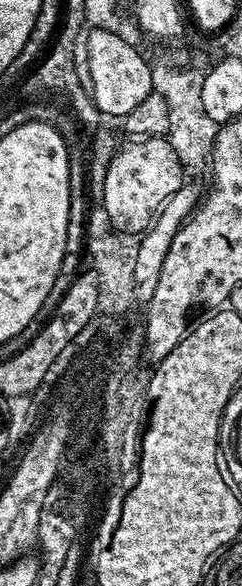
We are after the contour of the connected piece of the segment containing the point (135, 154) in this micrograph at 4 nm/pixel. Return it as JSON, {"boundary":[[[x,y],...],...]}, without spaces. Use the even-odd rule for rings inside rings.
{"boundary":[[[165,136],[144,137],[131,142],[131,145],[123,144],[111,160],[104,179],[101,205],[107,209],[105,218],[114,224],[115,229],[141,235],[150,228],[166,200],[183,185],[184,167]]]}

